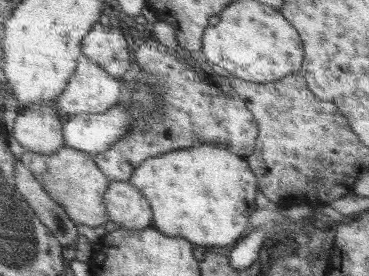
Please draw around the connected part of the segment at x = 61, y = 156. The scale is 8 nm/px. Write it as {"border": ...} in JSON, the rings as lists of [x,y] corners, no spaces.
{"border":[[[66,145],[51,154],[26,150],[20,161],[38,178],[48,196],[62,206],[74,223],[98,227],[111,219],[105,197],[112,180],[99,168],[92,154]]]}

